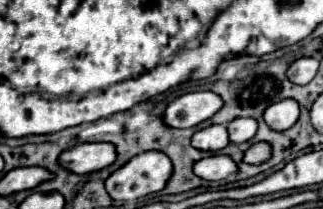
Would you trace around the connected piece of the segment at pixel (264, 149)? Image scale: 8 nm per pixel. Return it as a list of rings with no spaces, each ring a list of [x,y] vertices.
[[[255,143],[245,153],[245,159],[247,163],[263,163],[263,159],[269,159],[269,155],[271,155],[271,147],[267,143]]]

